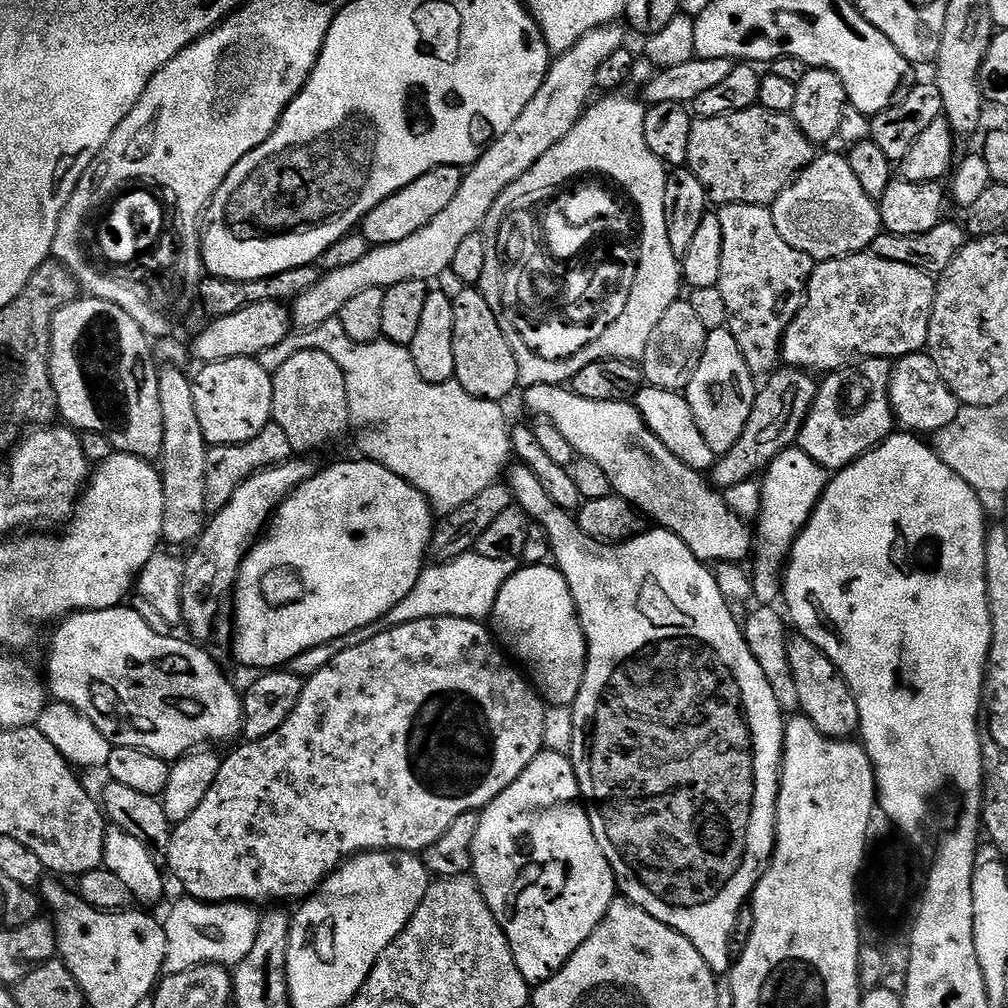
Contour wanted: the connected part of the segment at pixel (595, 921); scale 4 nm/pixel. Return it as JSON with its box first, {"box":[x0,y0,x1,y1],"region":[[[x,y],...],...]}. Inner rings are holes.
{"box":[472,750,618,986],"region":[[[542,750],[532,759],[530,766],[526,766],[526,770],[522,770],[520,777],[509,788],[502,790],[502,794],[498,794],[498,798],[491,800],[487,808],[480,812],[478,834],[474,834],[472,872],[476,885],[479,886],[480,893],[486,898],[494,918],[506,934],[508,945],[514,954],[514,962],[518,966],[522,978],[532,986],[544,984],[551,976],[558,974],[558,970],[562,970],[562,966],[566,966],[566,962],[572,957],[574,950],[578,950],[578,946],[582,946],[582,942],[586,942],[586,938],[590,938],[590,934],[600,925],[609,906],[618,896],[616,876],[612,873],[612,867],[606,854],[602,854],[602,846],[598,846],[598,838],[594,838],[587,807],[581,803],[580,799],[580,784],[576,781],[576,772],[572,769],[571,759],[557,752]]]}

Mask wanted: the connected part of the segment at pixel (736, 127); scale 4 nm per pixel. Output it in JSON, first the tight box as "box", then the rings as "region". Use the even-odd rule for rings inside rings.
{"box":[687,106,814,205],"region":[[[759,106],[729,112],[723,116],[706,116],[697,119],[690,130],[687,168],[702,182],[713,205],[763,204],[771,205],[781,192],[812,163],[814,145],[802,134],[791,115],[767,112]]]}

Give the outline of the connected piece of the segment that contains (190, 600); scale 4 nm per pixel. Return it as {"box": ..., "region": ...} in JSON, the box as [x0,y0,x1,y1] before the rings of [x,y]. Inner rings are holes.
{"box":[182,458,317,642],"region":[[[289,458],[282,464],[275,464],[272,468],[263,468],[261,472],[255,472],[238,490],[234,490],[234,498],[222,506],[205,523],[204,532],[200,539],[195,541],[192,553],[187,553],[186,563],[184,565],[184,585],[182,586],[182,614],[184,615],[183,627],[188,627],[187,635],[196,642],[208,642],[216,632],[216,627],[220,624],[220,615],[224,608],[229,607],[230,601],[234,595],[236,579],[240,573],[240,567],[244,557],[248,554],[248,549],[256,543],[258,537],[267,529],[277,507],[284,501],[284,497],[289,496],[296,489],[298,484],[308,480],[316,475],[317,465],[312,465],[308,458]]]}

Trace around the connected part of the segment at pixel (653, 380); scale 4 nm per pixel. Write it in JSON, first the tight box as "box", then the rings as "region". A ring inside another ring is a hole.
{"box":[642,299,709,392],"region":[[[678,299],[666,310],[662,320],[654,327],[653,336],[642,359],[645,381],[651,387],[665,388],[671,392],[687,389],[694,378],[694,370],[700,365],[708,333],[709,329],[702,326],[702,318],[694,314],[694,306],[687,299]]]}

